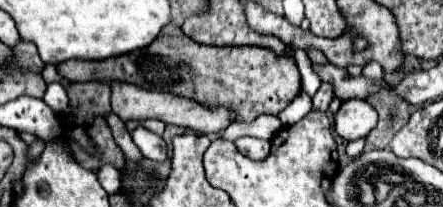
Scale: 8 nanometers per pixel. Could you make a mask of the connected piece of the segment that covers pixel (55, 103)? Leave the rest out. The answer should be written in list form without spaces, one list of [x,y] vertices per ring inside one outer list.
[[[53,82],[53,84],[47,86],[47,92],[45,92],[43,100],[55,114],[63,114],[65,108],[69,106],[69,96],[59,82]]]

